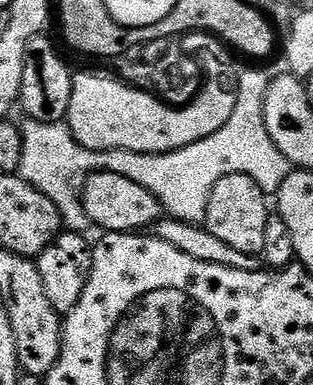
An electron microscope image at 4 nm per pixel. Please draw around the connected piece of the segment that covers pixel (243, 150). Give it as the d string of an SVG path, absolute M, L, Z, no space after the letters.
M243 70L238 77L239 97L237 106L233 106L233 118L229 118L229 122L225 122L217 134L209 134L209 138L201 138L201 142L193 142L193 146L165 154L141 154L133 150L94 152L73 138L66 123L46 124L28 119L27 125L24 123L21 128L23 157L19 172L25 182L41 190L41 194L55 203L64 229L72 232L83 234L88 231L87 211L83 209L77 185L92 172L121 174L121 178L129 178L129 182L145 186L145 190L149 190L149 194L161 202L170 219L206 225L209 194L213 194L213 186L217 186L221 178L229 174L245 174L251 176L263 192L275 194L281 182L285 182L285 178L293 171L293 165L287 161L285 154L281 154L281 150L277 150L277 146L273 146L273 138L269 138L269 130L265 130L263 99L271 85L272 73Z

